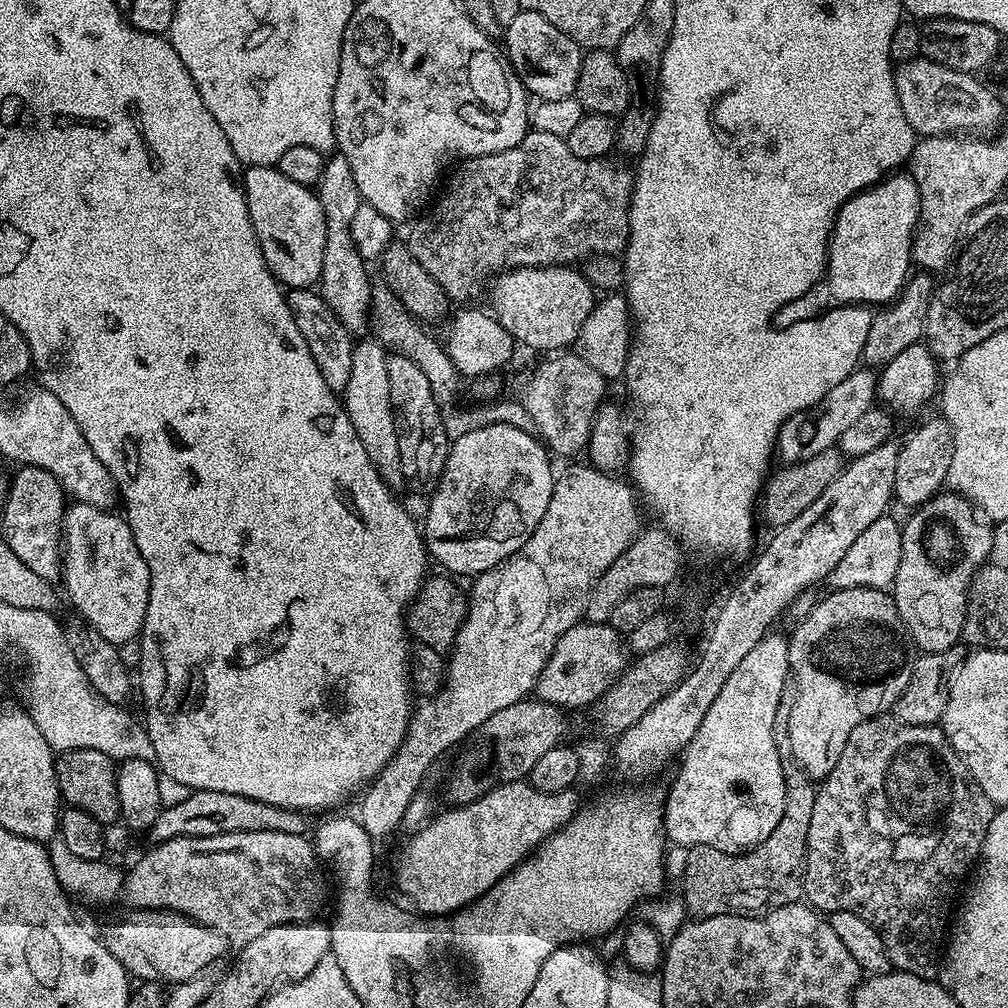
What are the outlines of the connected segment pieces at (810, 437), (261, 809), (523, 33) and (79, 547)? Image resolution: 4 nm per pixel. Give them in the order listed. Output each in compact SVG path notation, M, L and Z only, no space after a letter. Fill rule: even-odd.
M857 367L834 390L830 390L812 408L807 408L799 416L789 416L788 421L780 427L778 437L778 456L784 459L785 465L799 464L801 460L814 458L814 454L835 449L840 443L842 434L862 414L874 407L878 400L878 376L871 367Z
M194 790L189 796L178 802L175 806L163 810L156 818L154 824L148 831L151 843L164 843L176 837L210 837L218 834L234 834L235 832L285 832L286 834L305 835L304 820L305 813L295 812L293 808L280 808L270 806L266 802L258 802L254 798L242 798L240 794L222 794L222 790Z
M523 10L519 12L514 22L510 22L503 29L502 44L506 49L508 62L520 77L524 89L537 101L557 100L576 95L582 49L570 37L562 34L558 26L546 22L542 14Z
M75 502L67 505L62 533L62 581L68 587L72 604L81 612L83 623L102 634L111 644L124 646L127 640L135 641L144 629L146 606L150 602L150 570L134 542L127 519L115 516L115 511L95 508Z

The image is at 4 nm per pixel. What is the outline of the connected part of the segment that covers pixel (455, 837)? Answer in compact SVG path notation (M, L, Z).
M527 779L515 780L509 784L500 784L496 788L491 788L485 796L479 796L474 802L449 807L449 812L441 811L426 827L420 828L407 837L408 841L405 842L404 849L401 850L400 857L396 860L396 884L400 887L401 894L413 904L411 907L415 909L417 913L423 914L428 918L444 918L449 914L459 912L462 908L468 907L468 905L479 896L486 895L507 872L517 868L517 866L519 866L527 856L532 855L548 837L559 832L560 829L576 815L578 803L576 804L576 796L574 793L575 791L569 790L559 792L558 794L546 794L545 792L538 791Z

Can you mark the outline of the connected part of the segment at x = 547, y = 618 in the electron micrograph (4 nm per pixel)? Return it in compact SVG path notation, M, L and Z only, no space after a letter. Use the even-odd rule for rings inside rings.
M587 462L570 465L561 476L559 473L555 477L550 506L546 506L546 514L542 514L542 522L538 522L534 534L526 538L524 545L510 559L503 560L498 566L481 572L473 579L472 591L467 593L468 613L447 657L446 679L440 691L420 702L424 704L415 705L404 741L394 758L390 758L390 762L363 789L358 819L373 841L379 842L383 836L390 835L395 828L403 825L406 806L410 806L416 793L421 791L423 784L420 783L428 767L447 748L462 743L468 735L471 737L486 722L486 718L490 718L490 714L498 714L498 710L514 706L514 702L525 699L535 689L562 634L566 634L570 626L581 623L588 597L596 587L598 578L606 574L609 566L632 544L642 528L633 489L623 479L616 479L620 478L599 472Z

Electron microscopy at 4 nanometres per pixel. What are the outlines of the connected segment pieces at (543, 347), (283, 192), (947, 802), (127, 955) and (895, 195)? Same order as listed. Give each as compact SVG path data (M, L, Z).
M553 266L550 268L509 268L495 277L496 285L492 288L492 308L496 321L511 334L517 345L525 344L528 348L537 348L544 354L552 354L575 345L578 330L582 330L582 322L590 318L590 310L594 303L594 285L588 281L583 271L575 272L572 266Z
M276 166L245 167L242 183L250 222L269 270L289 289L312 288L320 279L322 254L326 254L326 218L315 191L290 182Z
M884 714L871 720L863 720L861 724L854 726L854 730L850 730L850 738L846 738L846 750L842 750L842 758L838 758L838 766L830 770L828 777L817 788L820 789L817 790L816 801L812 804L812 817L808 820L808 844L806 843L804 854L803 882L807 903L821 914L833 912L858 914L858 918L870 922L870 926L878 930L888 955L889 965L893 969L909 972L923 980L936 980L942 972L942 949L946 944L946 929L950 924L950 913L957 899L956 887L960 883L961 885L965 883L964 875L968 871L969 875L974 865L981 859L986 830L990 830L994 811L990 798L982 794L982 786L978 786L978 782L964 764L964 757L954 750L954 746L946 738L943 727L906 726Z
M150 908L129 913L129 916L114 921L102 933L102 939L110 954L114 954L114 958L118 958L120 965L128 971L129 977L137 981L163 982L168 986L184 983L207 973L207 968L230 947L221 932L198 924L181 912Z
M898 172L888 177L885 177L883 180L874 184L868 189L860 192L856 196L852 196L847 200L846 203L840 207L839 214L836 216L835 225L832 227L831 238L828 243L828 258L825 263L825 275L824 283L828 288L829 294L836 300L837 303L840 303L844 306L873 306L872 304L888 304L891 303L896 296L899 295L899 292L907 283L910 271L908 272L909 266L912 266L912 238L915 235L917 222L920 219L920 200L921 194L917 188L916 180L908 175L907 173L902 174L903 172Z

